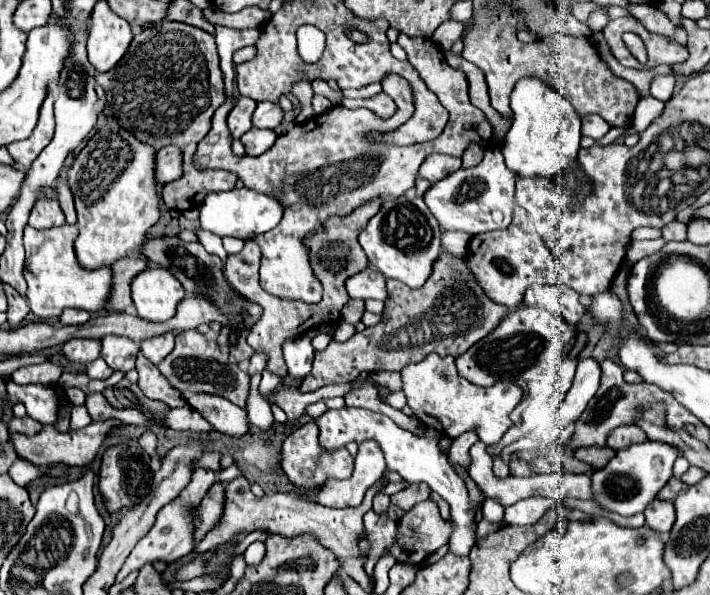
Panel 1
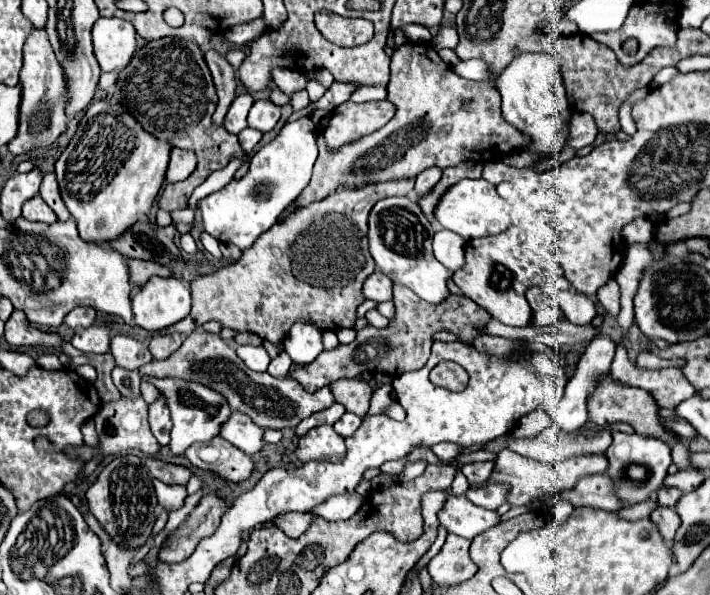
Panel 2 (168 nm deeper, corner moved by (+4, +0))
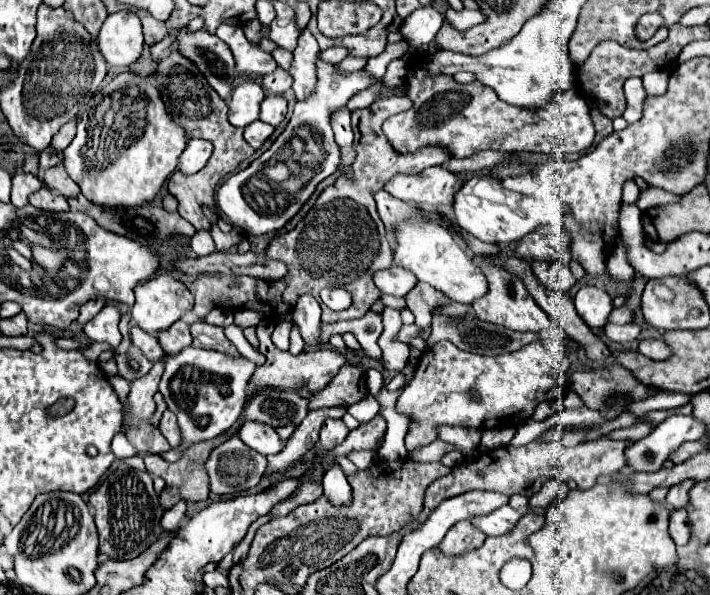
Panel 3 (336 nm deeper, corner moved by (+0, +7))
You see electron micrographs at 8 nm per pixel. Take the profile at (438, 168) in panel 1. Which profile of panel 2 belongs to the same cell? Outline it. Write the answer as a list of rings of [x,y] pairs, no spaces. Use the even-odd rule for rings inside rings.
[[[426,169],[426,173],[420,173],[416,177],[416,197],[428,195],[434,189],[434,185],[440,181],[440,177],[442,177],[440,169]]]

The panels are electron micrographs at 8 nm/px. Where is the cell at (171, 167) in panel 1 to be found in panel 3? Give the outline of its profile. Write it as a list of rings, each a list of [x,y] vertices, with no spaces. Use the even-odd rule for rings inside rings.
[[[192,138],[180,156],[178,170],[182,174],[196,174],[198,170],[202,170],[206,166],[210,154],[212,154],[212,144],[208,140]]]

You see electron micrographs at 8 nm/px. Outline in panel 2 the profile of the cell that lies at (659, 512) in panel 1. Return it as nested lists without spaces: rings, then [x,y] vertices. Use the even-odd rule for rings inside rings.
[[[656,507],[652,511],[650,519],[656,523],[656,527],[660,529],[660,533],[662,533],[662,537],[666,541],[674,539],[674,533],[680,527],[680,517],[678,517],[678,513],[674,509],[670,509],[670,507]]]

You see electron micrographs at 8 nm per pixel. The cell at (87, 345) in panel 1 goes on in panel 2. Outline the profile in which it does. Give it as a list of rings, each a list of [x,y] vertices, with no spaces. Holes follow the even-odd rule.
[[[94,323],[86,329],[76,329],[70,343],[76,349],[80,349],[82,353],[108,353],[112,335],[114,335],[114,331],[108,325]]]

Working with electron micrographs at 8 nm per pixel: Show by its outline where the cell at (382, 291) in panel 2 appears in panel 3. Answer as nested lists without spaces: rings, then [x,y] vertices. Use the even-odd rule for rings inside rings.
[[[390,266],[390,268],[378,270],[378,274],[374,274],[374,284],[378,286],[378,290],[382,294],[404,296],[404,294],[408,294],[414,288],[416,278],[406,268]]]

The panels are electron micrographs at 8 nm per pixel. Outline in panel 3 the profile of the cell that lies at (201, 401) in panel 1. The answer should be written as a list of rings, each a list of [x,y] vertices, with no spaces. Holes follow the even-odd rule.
[[[246,420],[240,428],[238,428],[238,438],[250,446],[252,450],[270,456],[282,450],[284,442],[278,438],[276,430],[272,426],[262,426],[262,422],[250,422]]]

